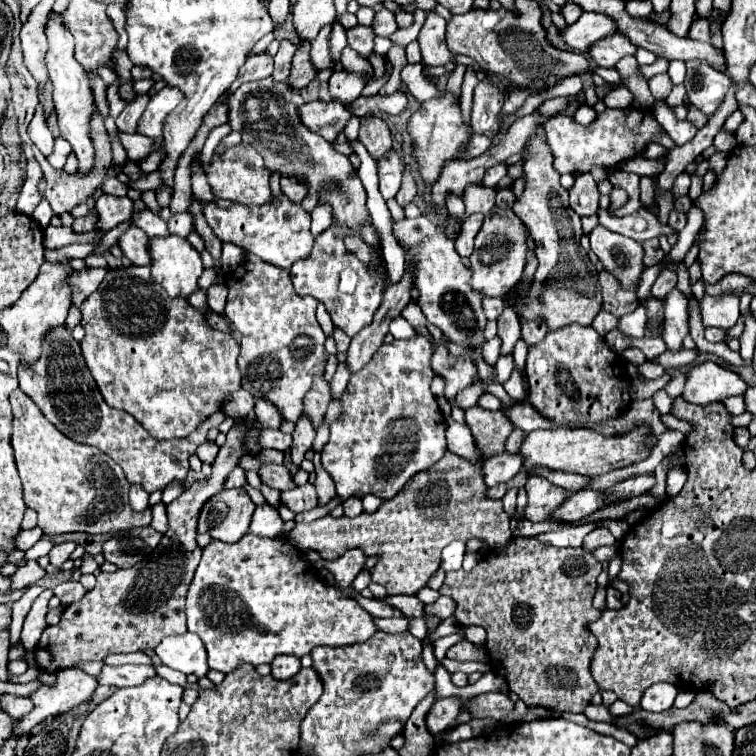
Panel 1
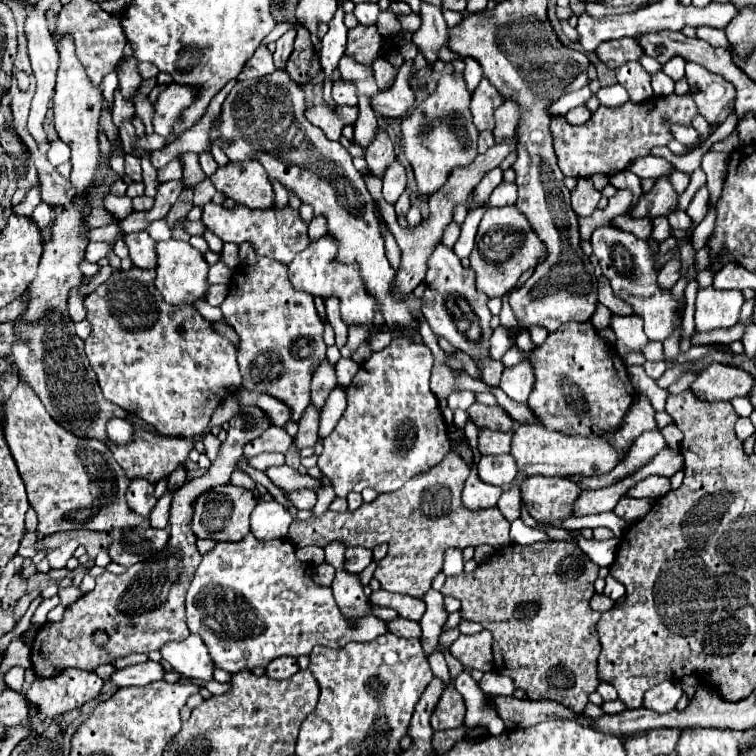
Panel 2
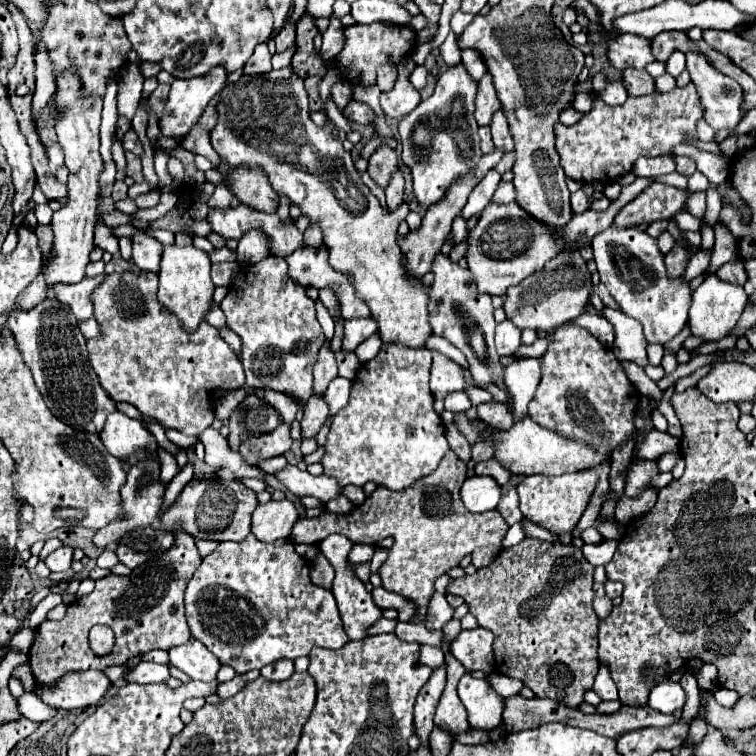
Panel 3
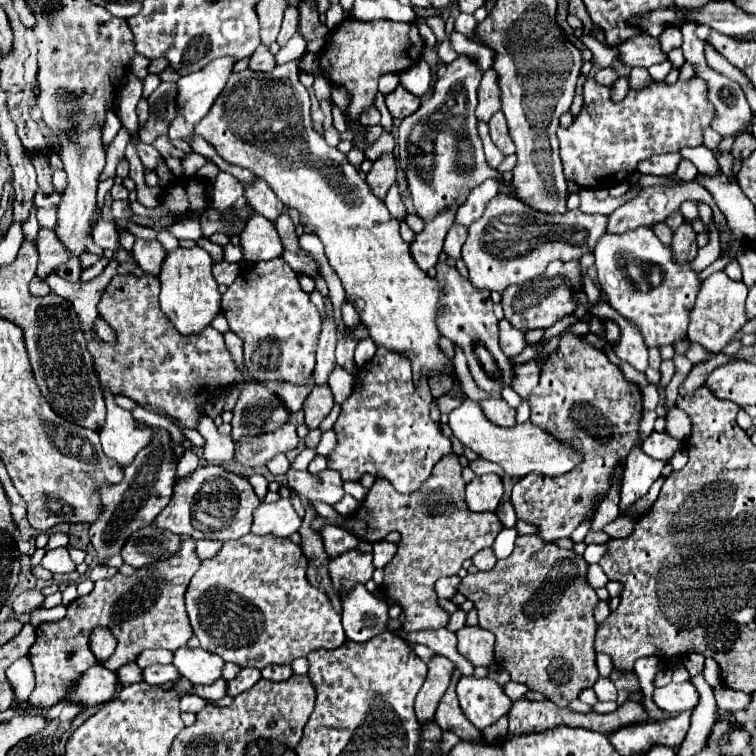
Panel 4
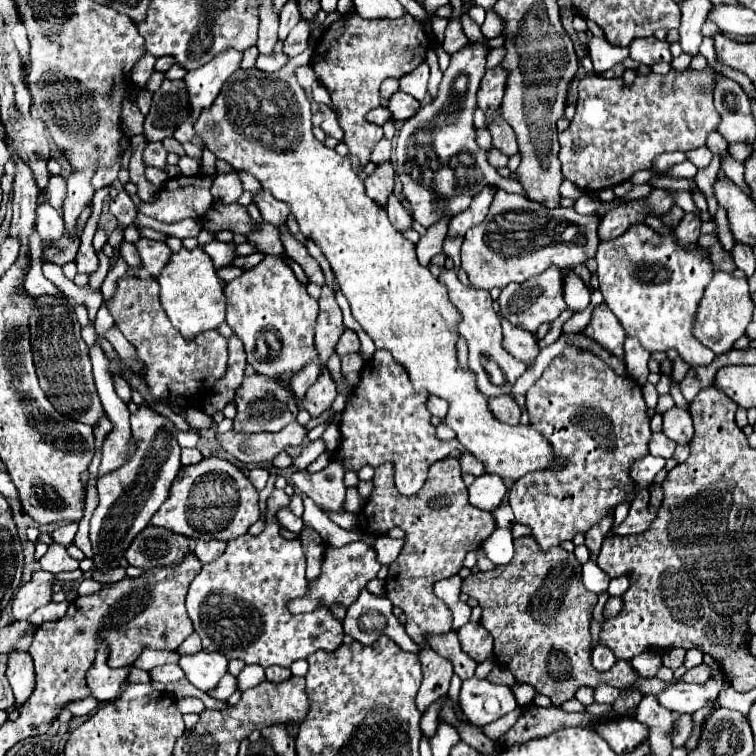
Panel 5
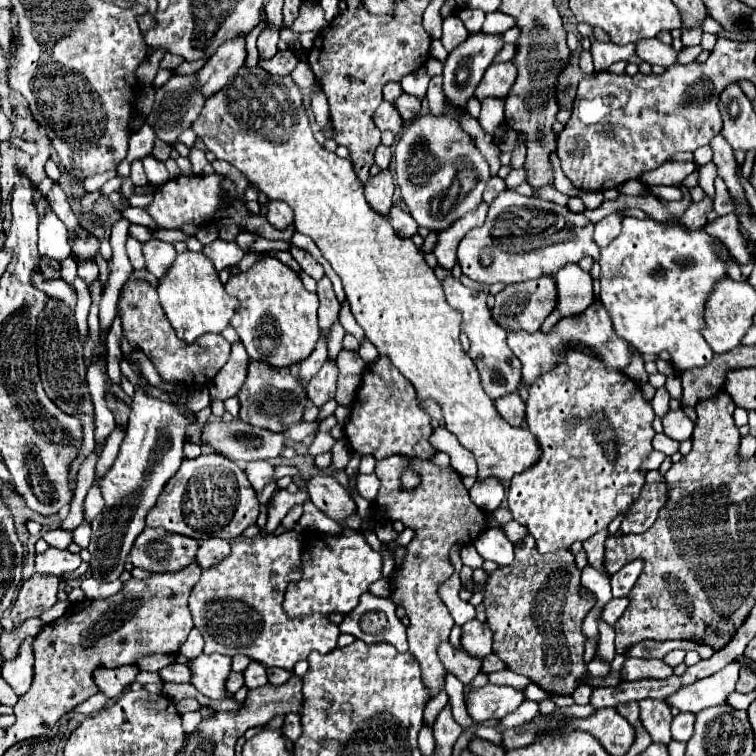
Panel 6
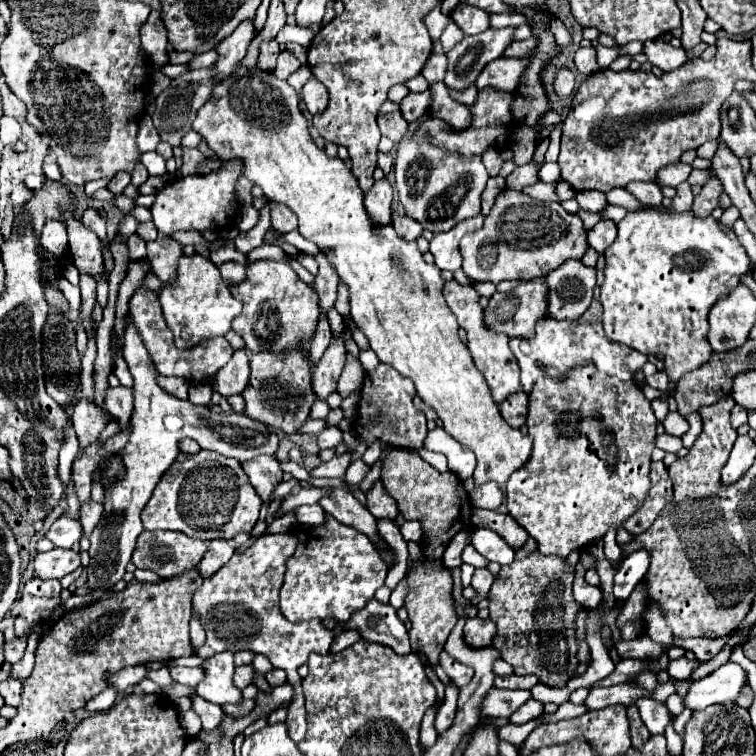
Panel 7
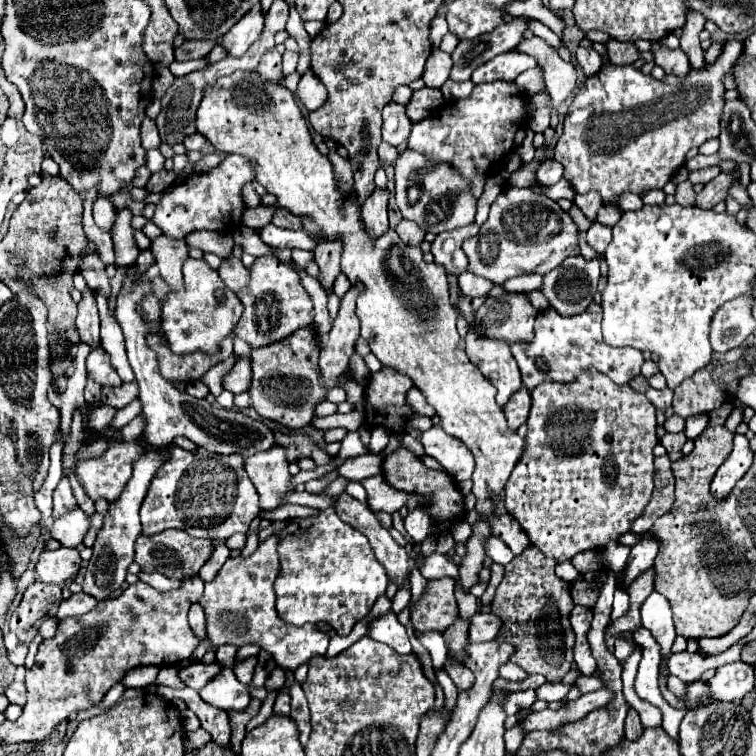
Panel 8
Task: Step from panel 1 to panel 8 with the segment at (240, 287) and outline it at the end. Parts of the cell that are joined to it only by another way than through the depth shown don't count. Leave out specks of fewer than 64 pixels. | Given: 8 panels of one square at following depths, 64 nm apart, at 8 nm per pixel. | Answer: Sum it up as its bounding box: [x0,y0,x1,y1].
[234,256,314,348]

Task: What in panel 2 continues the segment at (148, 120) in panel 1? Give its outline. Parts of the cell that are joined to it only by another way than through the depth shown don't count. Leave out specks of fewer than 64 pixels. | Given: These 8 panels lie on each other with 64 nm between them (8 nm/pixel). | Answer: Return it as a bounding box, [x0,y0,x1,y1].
[152,84,196,142]

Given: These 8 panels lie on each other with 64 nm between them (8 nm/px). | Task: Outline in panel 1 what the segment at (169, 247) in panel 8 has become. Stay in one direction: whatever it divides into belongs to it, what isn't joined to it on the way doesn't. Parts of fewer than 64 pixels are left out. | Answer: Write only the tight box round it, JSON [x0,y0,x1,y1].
[118,226,150,266]

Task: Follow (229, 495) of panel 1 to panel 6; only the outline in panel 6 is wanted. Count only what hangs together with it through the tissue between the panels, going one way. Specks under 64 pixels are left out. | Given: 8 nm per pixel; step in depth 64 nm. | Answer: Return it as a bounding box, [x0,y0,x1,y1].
[146,454,258,540]

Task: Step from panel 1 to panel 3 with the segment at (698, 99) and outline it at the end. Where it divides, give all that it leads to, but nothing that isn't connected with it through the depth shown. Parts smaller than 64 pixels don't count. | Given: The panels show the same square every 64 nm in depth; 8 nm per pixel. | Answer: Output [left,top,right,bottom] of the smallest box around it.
[686,58,742,128]

